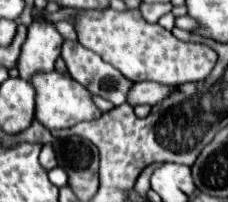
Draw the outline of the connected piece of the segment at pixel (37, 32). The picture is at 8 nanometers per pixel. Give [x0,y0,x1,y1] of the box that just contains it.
[18,22,64,80]

